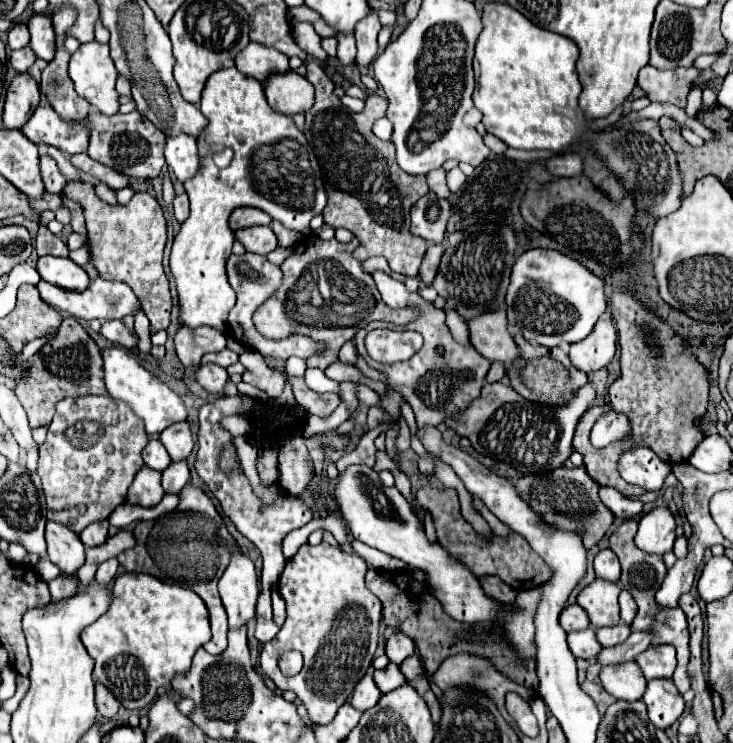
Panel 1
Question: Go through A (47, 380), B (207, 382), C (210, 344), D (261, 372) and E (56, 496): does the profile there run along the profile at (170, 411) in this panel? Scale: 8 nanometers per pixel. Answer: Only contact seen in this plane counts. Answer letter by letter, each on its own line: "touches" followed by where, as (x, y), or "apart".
A: touches (103, 372)
B: apart
C: apart
D: apart
E: touches (132, 410)

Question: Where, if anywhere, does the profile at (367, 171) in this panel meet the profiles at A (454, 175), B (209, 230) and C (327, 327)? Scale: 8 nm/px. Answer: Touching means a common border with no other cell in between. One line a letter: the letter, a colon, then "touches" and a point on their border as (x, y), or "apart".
A: apart
B: touches (319, 169)
C: touches (356, 249)

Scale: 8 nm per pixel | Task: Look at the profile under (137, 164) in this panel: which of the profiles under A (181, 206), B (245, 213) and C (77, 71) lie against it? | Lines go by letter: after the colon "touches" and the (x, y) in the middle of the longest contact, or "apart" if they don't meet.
A: apart
B: apart
C: touches (111, 114)

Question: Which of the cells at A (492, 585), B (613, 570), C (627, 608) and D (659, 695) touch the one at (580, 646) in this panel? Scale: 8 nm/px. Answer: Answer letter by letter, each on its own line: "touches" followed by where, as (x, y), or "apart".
A: apart
B: apart
C: apart
D: apart

